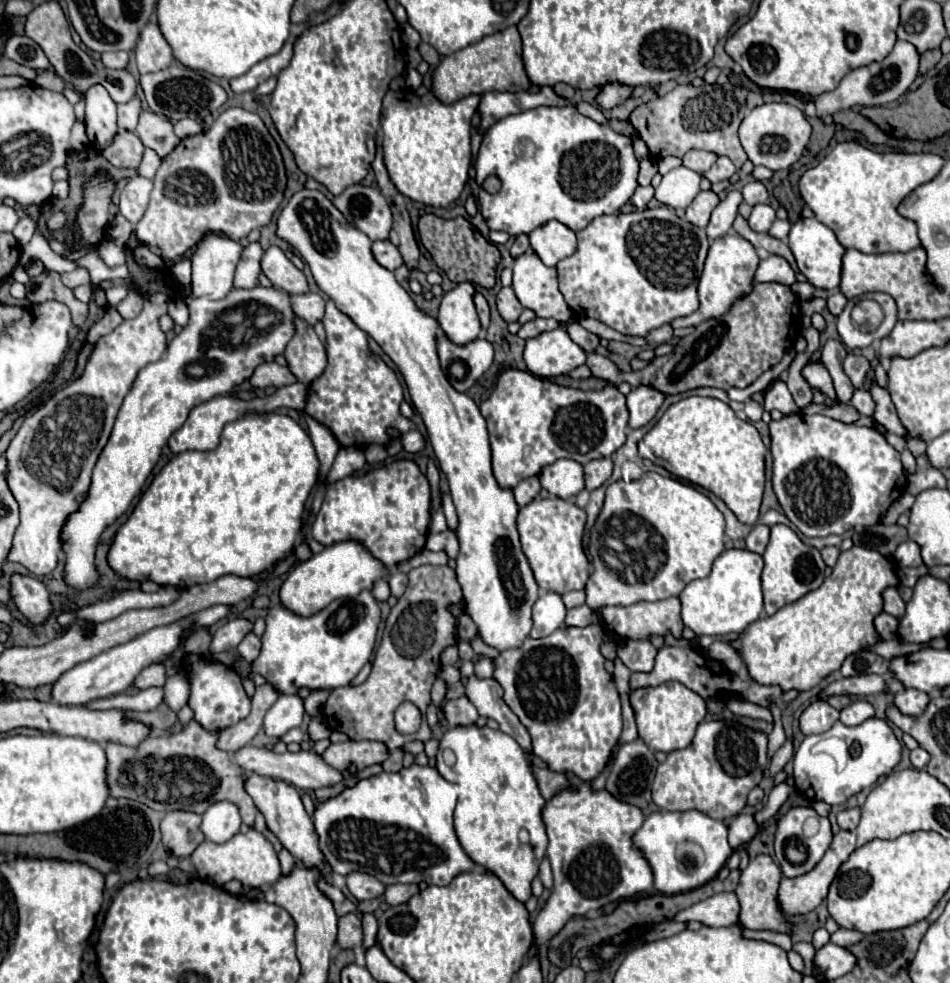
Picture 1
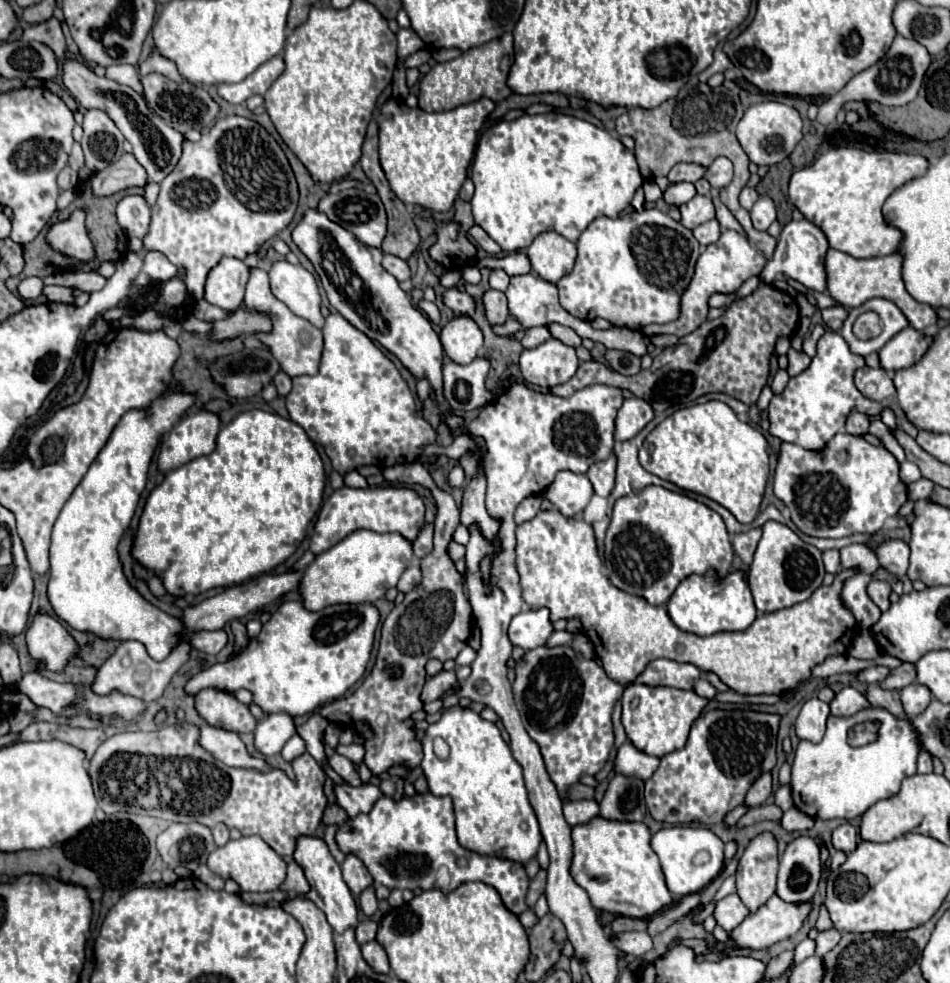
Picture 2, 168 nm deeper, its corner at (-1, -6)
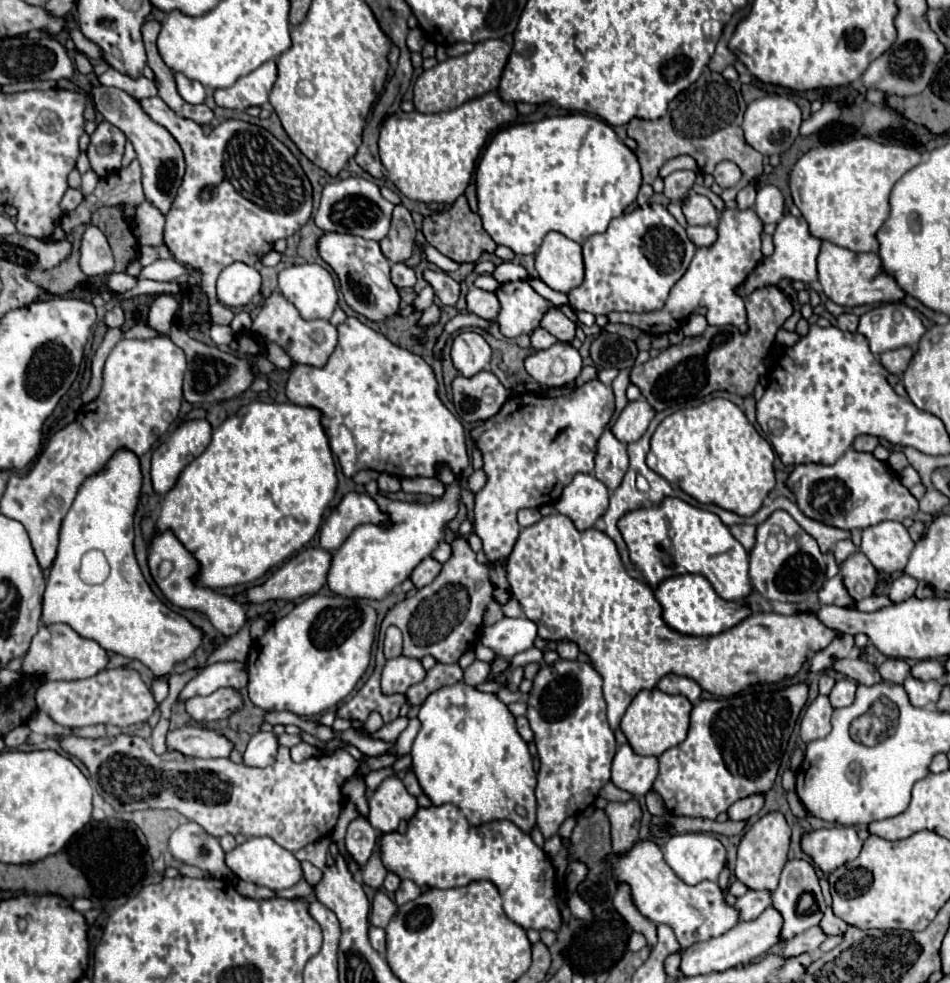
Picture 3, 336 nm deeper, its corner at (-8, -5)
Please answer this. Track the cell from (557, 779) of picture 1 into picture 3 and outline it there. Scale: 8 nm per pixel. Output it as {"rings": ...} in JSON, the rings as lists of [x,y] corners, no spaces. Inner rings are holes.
{"rings":[[[607,783],[607,785],[601,789],[599,797],[607,799],[607,801],[629,801],[633,795],[627,793],[627,791],[623,791],[623,789],[617,789],[613,783]]]}

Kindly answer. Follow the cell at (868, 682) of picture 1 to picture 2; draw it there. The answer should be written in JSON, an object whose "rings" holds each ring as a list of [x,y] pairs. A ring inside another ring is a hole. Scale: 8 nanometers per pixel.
{"rings":[[[902,662],[902,666],[894,668],[894,670],[890,672],[890,676],[880,682],[880,686],[900,690],[900,688],[912,684],[912,682],[916,682],[916,666],[910,664],[910,662]]]}

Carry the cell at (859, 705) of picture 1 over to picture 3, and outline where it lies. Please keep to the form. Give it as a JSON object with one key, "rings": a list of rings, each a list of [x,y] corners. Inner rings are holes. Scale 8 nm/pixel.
{"rings":[[[841,679],[835,683],[829,699],[833,707],[847,707],[855,701],[855,691],[857,691],[857,683],[849,681],[849,679]]]}

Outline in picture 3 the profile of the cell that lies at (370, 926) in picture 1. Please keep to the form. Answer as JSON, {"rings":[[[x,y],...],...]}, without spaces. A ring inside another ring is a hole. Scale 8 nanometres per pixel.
{"rings":[[[375,851],[373,857],[369,859],[369,863],[363,867],[361,879],[363,879],[365,885],[369,885],[369,887],[373,887],[373,889],[381,889],[381,887],[383,887],[383,881],[385,881],[385,875],[387,875],[387,871],[385,871],[385,867],[381,865],[379,853]]]}

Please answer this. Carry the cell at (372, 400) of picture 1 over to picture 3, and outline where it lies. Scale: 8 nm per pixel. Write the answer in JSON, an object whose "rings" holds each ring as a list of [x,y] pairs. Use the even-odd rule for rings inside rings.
{"rings":[[[347,317],[337,325],[339,341],[329,363],[313,373],[313,367],[295,365],[287,379],[287,397],[295,405],[313,407],[321,413],[329,447],[337,455],[345,477],[353,477],[361,469],[373,469],[403,477],[433,477],[439,465],[449,465],[455,475],[469,465],[467,441],[463,425],[439,401],[437,381],[431,367],[419,357],[393,345],[389,339],[367,327],[355,317]]]}

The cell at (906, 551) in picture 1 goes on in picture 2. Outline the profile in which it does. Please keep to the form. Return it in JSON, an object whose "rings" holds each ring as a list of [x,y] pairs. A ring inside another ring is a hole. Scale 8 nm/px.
{"rings":[[[884,540],[872,552],[876,554],[880,568],[884,568],[886,572],[890,572],[894,576],[906,574],[906,566],[908,566],[908,558],[910,558],[910,548],[906,542]]]}

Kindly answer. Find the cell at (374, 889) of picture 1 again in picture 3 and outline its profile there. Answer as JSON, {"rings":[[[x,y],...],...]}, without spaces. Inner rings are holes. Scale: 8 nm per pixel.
{"rings":[[[357,817],[355,821],[349,823],[345,847],[353,857],[353,861],[359,865],[359,869],[363,869],[377,847],[377,831],[369,825],[365,817]]]}

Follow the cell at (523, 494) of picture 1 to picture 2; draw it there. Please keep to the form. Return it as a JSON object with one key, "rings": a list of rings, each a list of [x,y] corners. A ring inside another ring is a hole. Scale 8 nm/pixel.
{"rings":[[[534,496],[534,498],[526,498],[526,502],[522,502],[514,514],[516,524],[522,524],[526,520],[532,520],[538,512],[540,512],[540,500],[542,496]]]}

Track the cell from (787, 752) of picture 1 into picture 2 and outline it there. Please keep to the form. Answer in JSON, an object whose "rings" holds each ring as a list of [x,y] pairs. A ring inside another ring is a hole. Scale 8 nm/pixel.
{"rings":[[[762,774],[762,778],[758,778],[752,784],[752,788],[748,790],[748,794],[744,798],[744,806],[748,806],[748,808],[762,806],[770,794],[772,794],[772,776],[770,774]]]}

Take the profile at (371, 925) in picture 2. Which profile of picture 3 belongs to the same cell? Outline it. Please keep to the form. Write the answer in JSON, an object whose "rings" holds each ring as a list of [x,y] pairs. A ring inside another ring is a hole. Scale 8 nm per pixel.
{"rings":[[[377,893],[375,901],[373,901],[373,911],[371,911],[371,925],[375,927],[387,927],[387,923],[391,921],[391,917],[395,915],[397,905],[385,895],[385,893]]]}

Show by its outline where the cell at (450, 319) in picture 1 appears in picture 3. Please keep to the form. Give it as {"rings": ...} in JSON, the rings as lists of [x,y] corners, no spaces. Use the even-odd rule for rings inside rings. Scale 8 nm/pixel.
{"rings":[[[463,331],[453,339],[451,359],[461,375],[471,377],[487,369],[491,361],[491,347],[479,333]]]}

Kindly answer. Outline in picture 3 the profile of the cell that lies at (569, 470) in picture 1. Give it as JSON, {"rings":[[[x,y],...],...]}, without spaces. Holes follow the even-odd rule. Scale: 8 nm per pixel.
{"rings":[[[579,473],[563,489],[555,509],[567,515],[579,531],[593,527],[597,517],[605,513],[609,505],[609,489],[593,475]]]}

